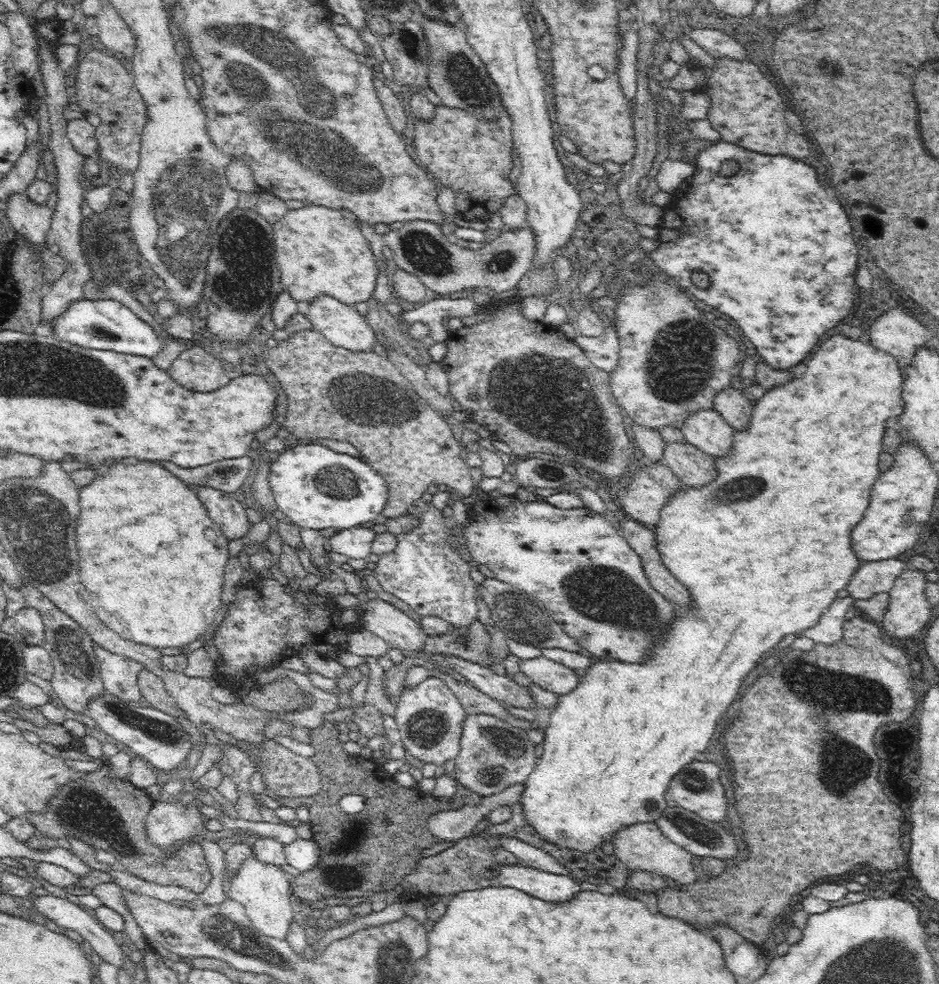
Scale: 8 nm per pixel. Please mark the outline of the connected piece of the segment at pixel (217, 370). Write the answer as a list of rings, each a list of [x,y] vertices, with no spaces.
[[[199,344],[184,349],[167,371],[180,386],[207,393],[222,388],[228,379],[222,363]]]

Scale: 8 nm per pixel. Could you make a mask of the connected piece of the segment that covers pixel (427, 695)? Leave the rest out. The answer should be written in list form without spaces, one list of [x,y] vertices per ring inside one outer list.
[[[438,677],[428,678],[424,680],[420,686],[416,686],[412,692],[404,692],[398,700],[398,708],[396,708],[396,722],[400,728],[400,737],[404,742],[405,750],[416,757],[424,764],[435,764],[442,766],[449,760],[455,760],[460,750],[461,733],[463,730],[463,722],[467,717],[465,708],[461,705],[459,698],[450,690],[450,687]]]

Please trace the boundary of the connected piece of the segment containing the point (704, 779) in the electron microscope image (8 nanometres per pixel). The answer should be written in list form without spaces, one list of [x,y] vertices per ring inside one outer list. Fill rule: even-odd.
[[[694,761],[687,764],[670,781],[665,794],[666,800],[674,800],[678,806],[695,812],[703,819],[720,823],[726,819],[726,797],[724,797],[724,788],[720,780],[720,768],[718,764],[712,762]]]

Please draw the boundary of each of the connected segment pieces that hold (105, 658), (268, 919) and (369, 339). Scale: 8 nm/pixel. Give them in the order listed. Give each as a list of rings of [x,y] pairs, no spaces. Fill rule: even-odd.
[[[95,644],[94,657],[100,667],[100,677],[108,695],[117,701],[133,702],[141,700],[143,695],[139,689],[138,678],[146,665],[136,660],[115,654]]]
[[[253,855],[244,860],[234,873],[227,896],[245,908],[247,918],[257,932],[284,940],[295,916],[291,903],[292,885],[288,881],[286,871],[275,864],[262,862]]]
[[[317,296],[310,303],[306,316],[314,329],[338,347],[356,352],[368,352],[372,351],[372,346],[377,343],[375,331],[368,325],[366,319],[352,305],[344,304],[333,296]]]

